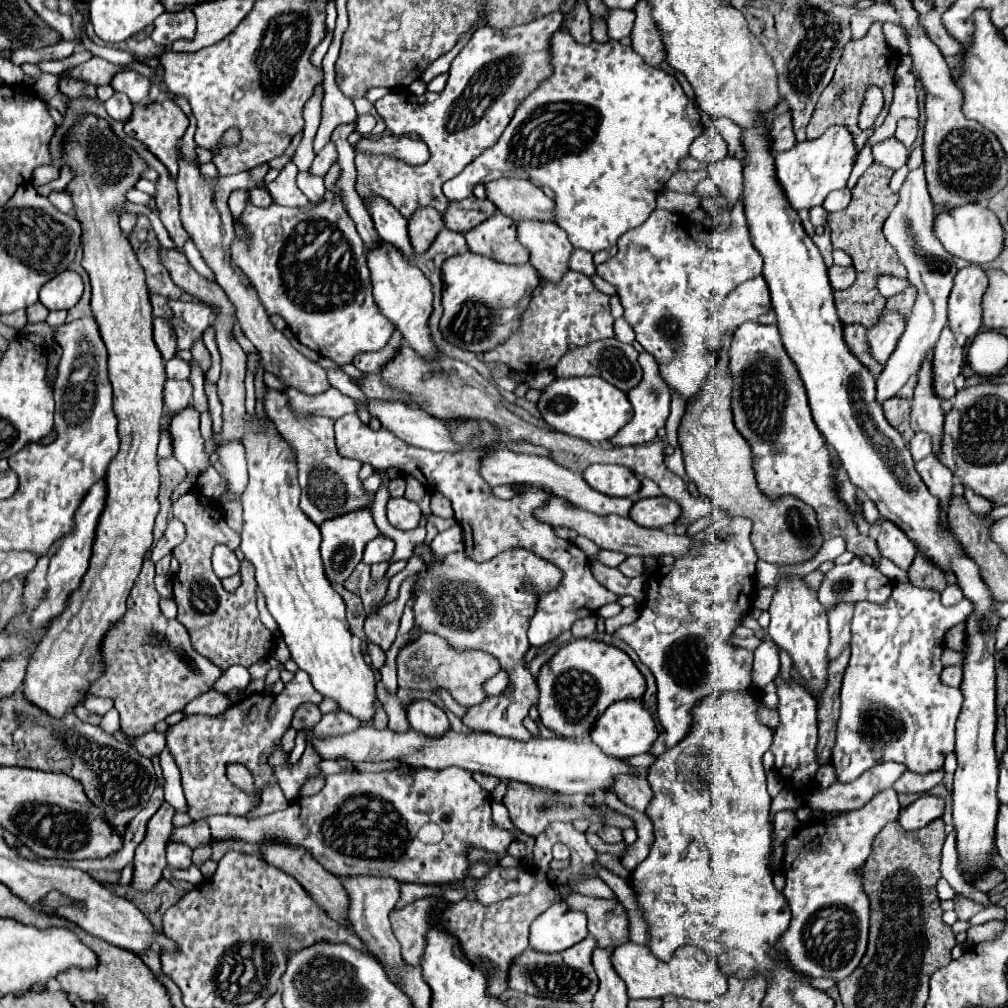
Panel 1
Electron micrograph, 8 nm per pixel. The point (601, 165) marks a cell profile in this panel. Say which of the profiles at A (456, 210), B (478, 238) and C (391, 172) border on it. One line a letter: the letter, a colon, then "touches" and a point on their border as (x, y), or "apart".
A: touches (460, 199)
B: apart
C: touches (508, 122)

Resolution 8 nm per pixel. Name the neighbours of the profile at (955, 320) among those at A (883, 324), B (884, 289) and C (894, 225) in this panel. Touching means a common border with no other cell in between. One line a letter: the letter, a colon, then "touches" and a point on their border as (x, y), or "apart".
A: apart
B: apart
C: touches (948, 297)

